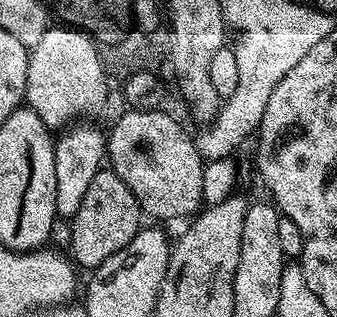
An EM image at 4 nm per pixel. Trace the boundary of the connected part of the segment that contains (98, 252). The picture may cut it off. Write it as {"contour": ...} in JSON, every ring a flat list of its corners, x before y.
{"contour":[[102,167,98,175,86,187,86,195,78,211,70,218,73,229,73,241,70,257,81,270,97,269,110,255,118,255,134,235,138,235,142,228,142,210,138,199,130,191,130,187,111,168]]}

